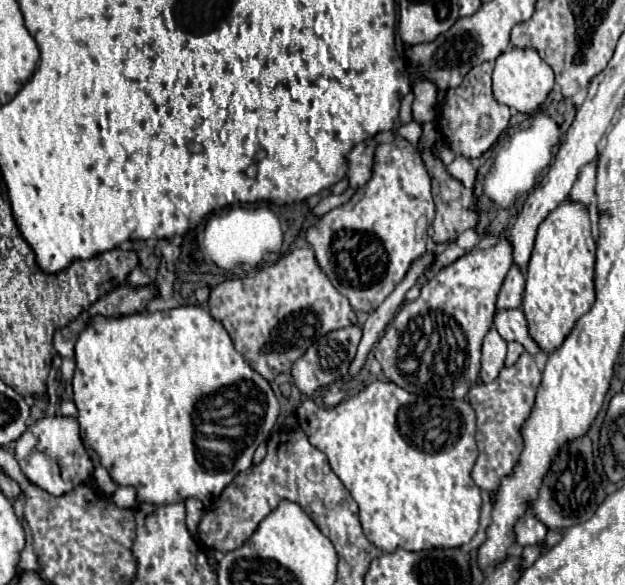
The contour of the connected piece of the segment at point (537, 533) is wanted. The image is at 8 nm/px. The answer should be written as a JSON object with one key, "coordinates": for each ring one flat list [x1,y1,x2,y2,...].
{"coordinates":[[526,512,514,526,514,532,516,532,516,542,520,546,530,546,530,544,538,544,544,540,548,528,532,514,532,512]]}

